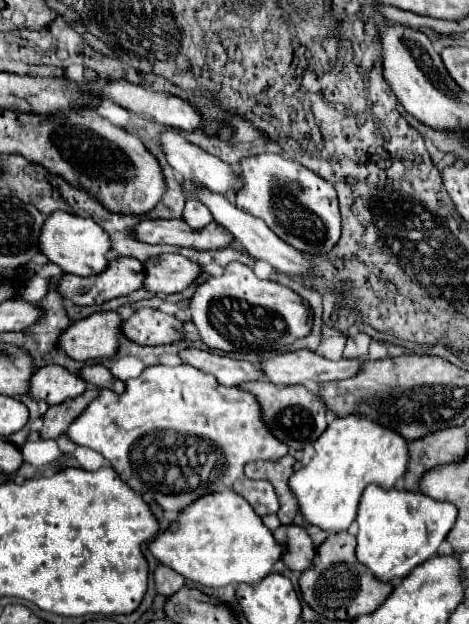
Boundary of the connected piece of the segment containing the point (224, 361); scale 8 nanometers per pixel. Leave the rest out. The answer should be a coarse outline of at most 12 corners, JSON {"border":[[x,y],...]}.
{"border":[[187,348],[179,356],[223,386],[263,380],[247,360]]}

